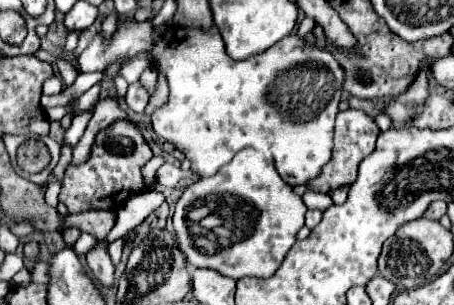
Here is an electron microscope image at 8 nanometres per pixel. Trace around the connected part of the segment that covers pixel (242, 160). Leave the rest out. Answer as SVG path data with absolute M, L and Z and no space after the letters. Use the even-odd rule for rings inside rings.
M244 148L232 158L230 164L222 166L214 176L200 178L184 190L184 194L176 202L174 230L188 266L212 268L234 280L246 276L270 278L296 242L296 234L304 226L304 214L306 206L302 198L296 196L292 188L280 178L270 156L256 152L254 148ZM200 206L212 206L212 212L216 212L216 208L256 206L258 220L254 222L248 234L234 234L230 238L210 238L210 234L194 234L194 220L190 220L190 212Z

